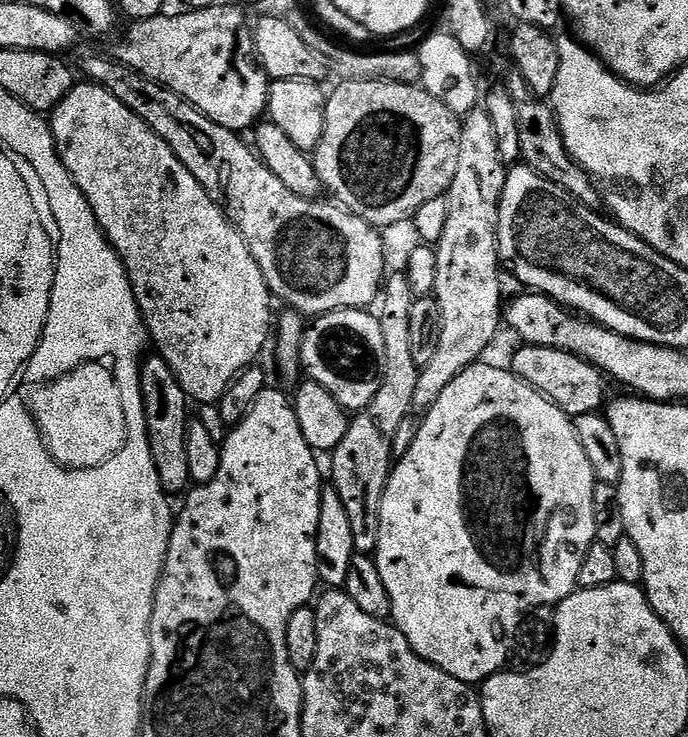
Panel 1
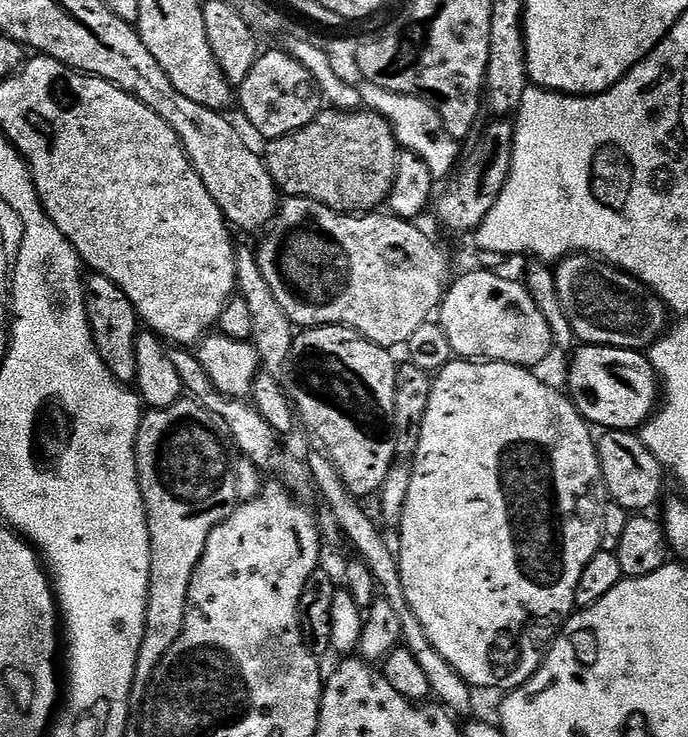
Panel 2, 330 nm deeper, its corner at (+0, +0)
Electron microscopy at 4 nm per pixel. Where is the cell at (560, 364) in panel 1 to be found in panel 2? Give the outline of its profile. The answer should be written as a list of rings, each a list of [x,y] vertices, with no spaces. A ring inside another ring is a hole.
[[[584,344],[577,347],[575,352],[576,357],[568,368],[566,392],[589,425],[597,429],[600,427],[600,430],[631,432],[643,428],[644,423],[652,419],[661,399],[662,389],[654,366],[643,351],[635,348],[615,348],[609,344]]]

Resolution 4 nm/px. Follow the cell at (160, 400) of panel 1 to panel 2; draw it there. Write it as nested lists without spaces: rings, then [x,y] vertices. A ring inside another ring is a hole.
[[[92,274],[86,280],[86,303],[88,325],[92,327],[92,337],[102,362],[121,384],[131,385],[139,374],[136,339],[142,331],[142,321],[136,315],[130,298],[126,298],[126,294],[122,294],[122,290],[118,290],[110,278]]]

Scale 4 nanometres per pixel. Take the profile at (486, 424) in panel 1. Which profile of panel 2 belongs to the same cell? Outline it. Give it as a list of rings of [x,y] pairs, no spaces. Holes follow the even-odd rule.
[[[463,358],[453,359],[451,364],[435,373],[430,406],[426,408],[420,441],[416,447],[414,463],[411,465],[410,494],[406,494],[406,506],[398,529],[401,544],[400,550],[398,548],[399,573],[406,602],[425,627],[434,650],[476,690],[519,690],[534,678],[537,670],[544,665],[548,649],[568,623],[569,616],[573,615],[578,582],[590,558],[594,558],[594,554],[601,551],[604,543],[604,505],[609,503],[610,497],[604,487],[604,475],[600,469],[600,456],[596,453],[597,441],[594,436],[592,440],[593,429],[563,391],[555,392],[536,375],[535,371],[513,364],[493,360],[477,362]]]

